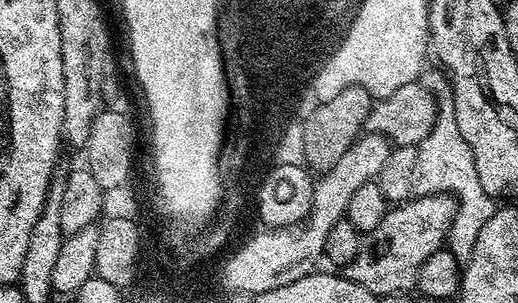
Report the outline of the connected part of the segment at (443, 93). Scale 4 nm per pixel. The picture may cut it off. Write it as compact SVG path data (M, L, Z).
M442 74L437 75L428 80L428 84L438 101L438 121L432 126L428 138L424 138L416 146L418 153L414 190L419 196L449 194L454 197L458 212L454 215L450 227L448 251L460 262L465 262L470 259L484 222L492 218L496 200L495 197L488 195L484 186L480 186L476 178L476 162L472 158L472 150L468 142L464 142L464 136L460 134L460 126L456 126L454 98L447 77Z

